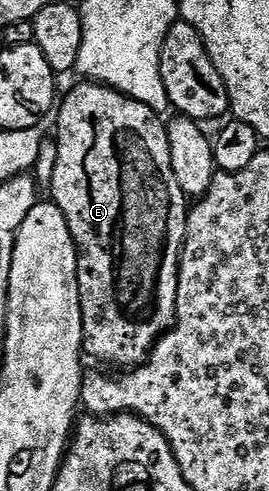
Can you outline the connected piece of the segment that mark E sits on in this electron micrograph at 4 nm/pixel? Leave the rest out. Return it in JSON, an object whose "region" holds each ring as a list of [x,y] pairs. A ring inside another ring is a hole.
{"region":[[[84,82],[78,85],[67,97],[63,97],[58,108],[58,152],[56,154],[56,164],[52,172],[52,196],[53,203],[58,205],[62,213],[65,214],[69,222],[70,232],[78,245],[80,253],[80,276],[84,281],[84,291],[82,294],[82,310],[84,320],[84,348],[98,360],[103,360],[106,364],[115,364],[118,370],[133,370],[139,365],[145,365],[148,357],[155,348],[155,344],[175,326],[175,319],[178,315],[178,284],[170,284],[170,296],[162,296],[166,292],[166,280],[146,280],[146,276],[162,276],[162,272],[138,272],[138,263],[130,264],[134,272],[126,272],[126,230],[130,226],[126,223],[126,216],[130,216],[130,196],[134,196],[134,180],[130,180],[130,172],[134,172],[134,156],[126,160],[126,152],[138,144],[138,136],[142,136],[142,128],[150,128],[150,124],[159,124],[163,117],[153,108],[149,108],[144,102],[134,100],[126,93],[118,91],[116,88],[109,87],[101,82]]]}

